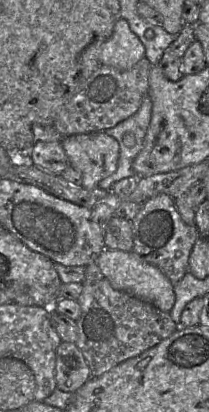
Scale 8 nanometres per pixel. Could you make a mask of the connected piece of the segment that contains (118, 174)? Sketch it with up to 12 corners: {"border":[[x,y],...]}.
{"border":[[150,96],[136,113],[102,131],[117,140],[116,171],[97,188],[135,175],[132,163],[143,146],[151,119]]}

